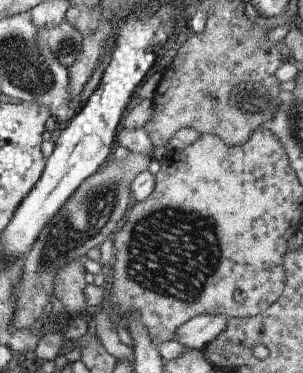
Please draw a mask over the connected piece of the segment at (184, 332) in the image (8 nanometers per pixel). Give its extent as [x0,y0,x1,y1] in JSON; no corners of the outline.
[175,315,229,348]

